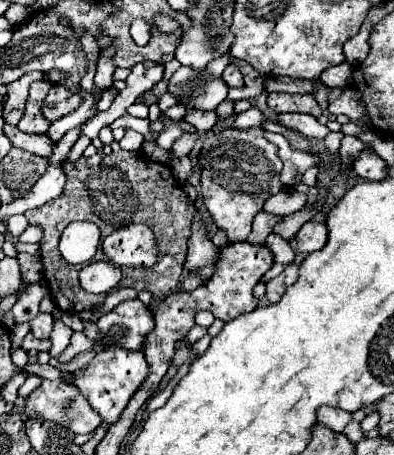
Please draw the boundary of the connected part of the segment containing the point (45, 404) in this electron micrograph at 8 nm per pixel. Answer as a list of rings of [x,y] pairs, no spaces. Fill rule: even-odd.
[[[43,380],[25,402],[25,416],[45,418],[53,424],[69,428],[73,434],[89,434],[101,424],[101,416],[89,408],[89,402],[73,384],[61,380]]]

